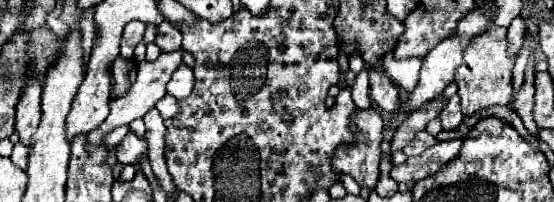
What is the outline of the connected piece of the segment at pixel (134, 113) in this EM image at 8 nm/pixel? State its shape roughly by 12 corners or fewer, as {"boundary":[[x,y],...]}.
{"boundary":[[181,51],[141,61],[129,93],[111,99],[111,113],[87,141],[143,117],[165,95]]}

